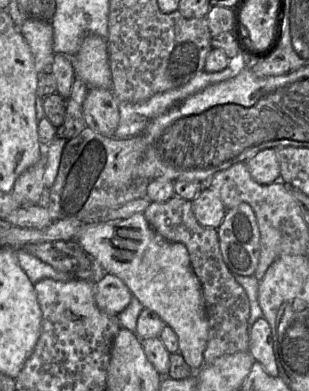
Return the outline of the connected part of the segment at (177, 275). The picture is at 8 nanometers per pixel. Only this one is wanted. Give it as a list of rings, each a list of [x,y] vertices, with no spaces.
[[[135,213],[124,219],[84,225],[76,241],[105,272],[122,279],[144,308],[157,313],[166,325],[173,328],[178,337],[179,353],[193,371],[198,371],[204,365],[208,319],[202,286],[191,267],[187,247],[181,242],[170,242],[161,237],[148,223],[144,213]]]

